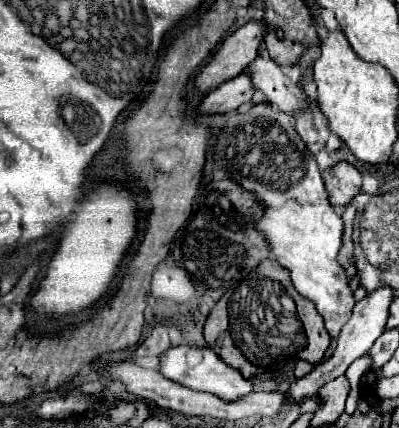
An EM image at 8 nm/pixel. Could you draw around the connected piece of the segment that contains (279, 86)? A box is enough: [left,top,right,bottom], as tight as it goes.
[249,48,309,116]

